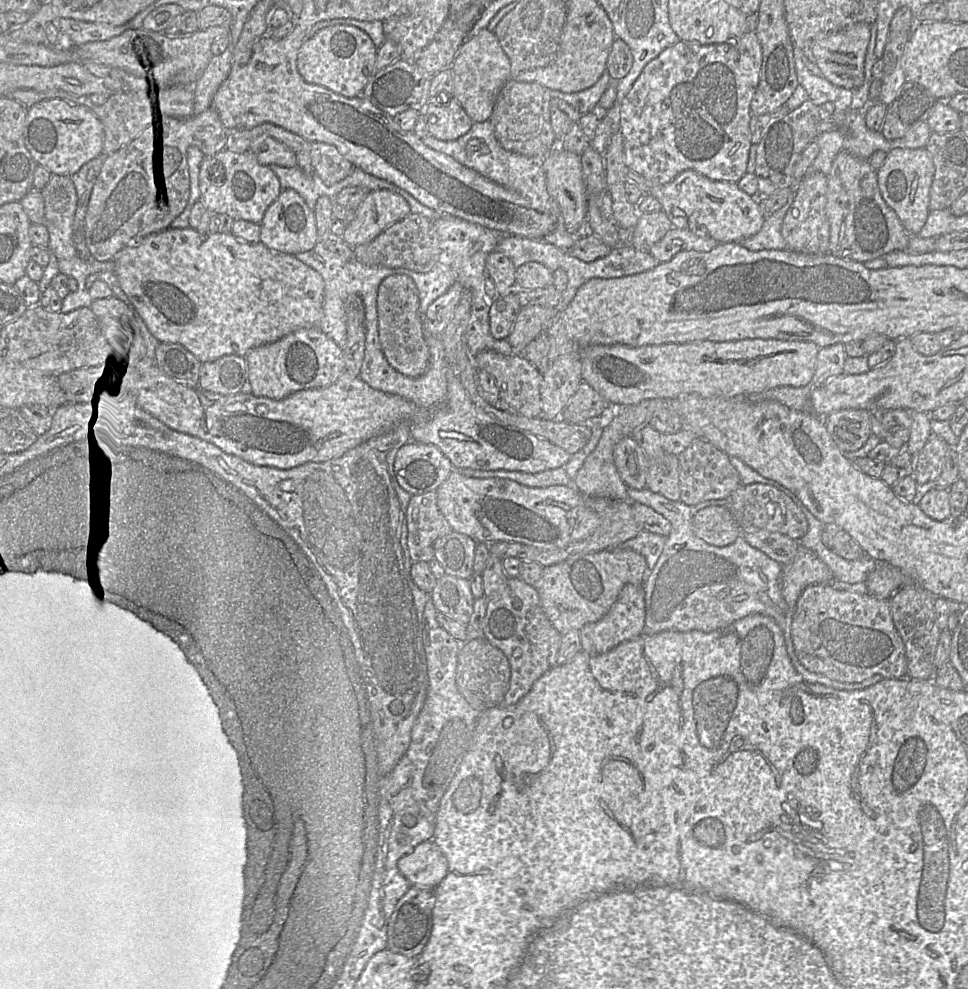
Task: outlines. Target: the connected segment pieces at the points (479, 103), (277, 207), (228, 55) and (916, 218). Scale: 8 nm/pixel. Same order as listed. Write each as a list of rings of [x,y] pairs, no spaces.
[[[487,28],[468,37],[460,46],[451,66],[453,97],[473,122],[487,121],[493,112],[497,95],[511,78],[510,61],[494,32]]]
[[[282,189],[278,198],[267,208],[260,222],[260,242],[271,251],[293,255],[311,250],[318,242],[314,211],[294,189]]]
[[[228,45],[220,56],[213,56],[202,77],[194,84],[194,116],[206,111],[212,104],[219,87],[227,79],[231,70],[235,45]]]
[[[895,147],[877,171],[878,186],[884,201],[910,234],[919,234],[927,221],[934,173],[934,162],[926,147]]]

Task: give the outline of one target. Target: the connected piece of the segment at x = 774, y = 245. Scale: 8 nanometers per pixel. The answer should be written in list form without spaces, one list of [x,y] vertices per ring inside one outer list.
[[[792,185],[791,188],[792,193],[787,203],[769,218],[764,219],[761,230],[757,234],[738,243],[750,251],[788,250],[787,243],[781,234],[781,226],[786,213],[794,201],[798,185]]]

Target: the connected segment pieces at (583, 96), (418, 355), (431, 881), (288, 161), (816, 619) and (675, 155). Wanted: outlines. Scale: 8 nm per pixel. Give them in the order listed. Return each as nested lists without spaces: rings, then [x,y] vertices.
[[[606,69],[599,80],[593,86],[585,90],[575,93],[564,93],[558,90],[551,90],[550,94],[552,98],[565,101],[583,115],[591,113],[594,110],[611,80],[612,78]]]
[[[393,274],[380,283],[377,317],[381,349],[391,367],[408,377],[423,375],[429,366],[430,353],[423,335],[418,289],[410,276]]]
[[[433,840],[415,846],[397,865],[411,886],[435,888],[447,874],[447,860]]]
[[[260,136],[255,139],[249,149],[261,165],[279,165],[283,167],[296,167],[295,153],[286,145],[268,137]]]
[[[828,584],[809,586],[793,610],[791,635],[801,664],[832,680],[857,683],[877,674],[907,677],[905,646],[894,625],[889,599],[838,590]]]
[[[750,30],[739,39],[726,43],[702,45],[680,40],[678,43],[663,50],[645,66],[620,106],[620,128],[624,139],[625,158],[628,169],[660,185],[670,182],[685,170],[694,170],[711,180],[737,183],[747,173],[749,152],[752,145],[750,105],[760,81],[762,58],[761,44],[755,31]]]

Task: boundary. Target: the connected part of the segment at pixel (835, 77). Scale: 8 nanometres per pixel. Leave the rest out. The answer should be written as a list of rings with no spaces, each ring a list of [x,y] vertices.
[[[866,22],[856,23],[840,32],[826,36],[812,46],[816,64],[824,78],[836,86],[852,90],[856,90],[863,84],[865,58],[871,38],[871,26]]]

